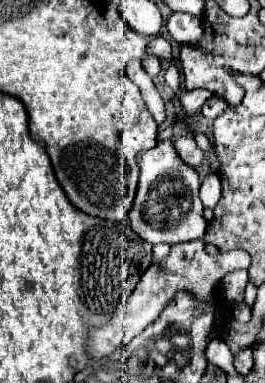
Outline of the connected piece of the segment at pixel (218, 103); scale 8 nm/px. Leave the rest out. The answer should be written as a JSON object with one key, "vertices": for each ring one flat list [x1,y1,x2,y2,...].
{"vertices":[[212,96,210,100,206,100,206,104,200,108,200,114,208,120,214,120,218,118,220,114,224,114,228,108,228,102,222,98,222,96]]}

